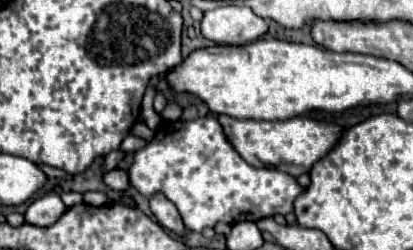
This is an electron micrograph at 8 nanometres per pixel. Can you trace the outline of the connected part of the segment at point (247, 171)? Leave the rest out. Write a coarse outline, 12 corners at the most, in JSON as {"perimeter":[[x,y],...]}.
{"perimeter":[[217,118],[165,122],[129,182],[195,232],[285,216],[305,192],[247,164]]}

